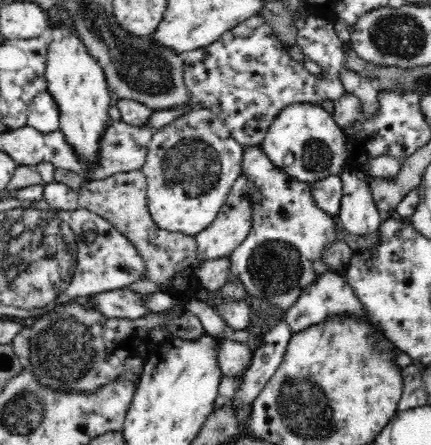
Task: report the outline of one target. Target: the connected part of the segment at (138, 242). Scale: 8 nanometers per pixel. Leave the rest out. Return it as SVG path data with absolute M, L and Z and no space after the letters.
M142 170L131 173L118 173L104 180L82 181L78 193L78 204L80 209L86 209L104 218L108 223L114 225L120 234L124 235L134 247L140 258L144 259L146 271L144 278L159 286L159 291L175 298L180 298L180 304L184 301L190 302L202 290L198 270L204 264L197 256L197 242L195 236L182 233L170 232L161 229L151 217L147 207L146 177Z

